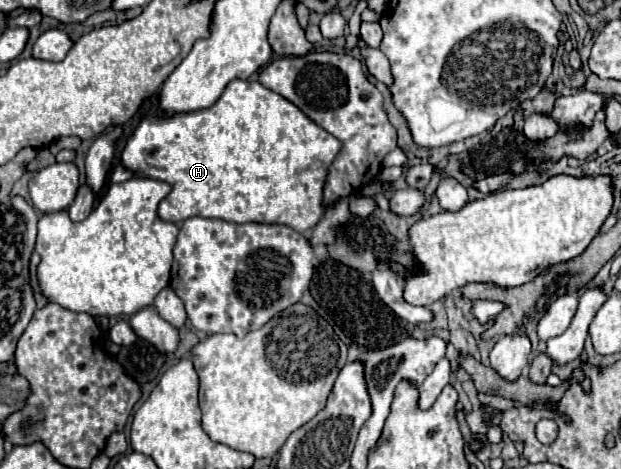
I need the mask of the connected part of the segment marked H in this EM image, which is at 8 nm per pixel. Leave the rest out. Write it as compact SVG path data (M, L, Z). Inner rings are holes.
M235 79L231 81L223 95L219 97L219 101L209 107L209 109L201 109L195 113L181 113L181 115L173 115L173 117L151 117L151 119L143 119L139 123L139 127L135 129L133 137L127 141L123 155L121 155L121 163L135 171L137 177L151 177L151 179L159 179L159 181L167 181L173 189L171 193L159 203L159 217L171 223L181 223L189 217L215 217L215 219L223 219L229 223L267 223L267 225L289 225L291 229L305 233L307 229L313 229L325 207L321 205L323 201L323 187L325 187L325 177L329 175L329 165L337 159L337 153L341 151L341 141L337 141L331 133L327 133L325 129L321 129L319 125L313 125L313 121L309 121L309 117L305 117L305 113L301 113L301 109L297 109L297 105L293 105L291 101L287 101L285 97L281 97L279 93L273 93L271 89L265 89L259 81L241 81Z

